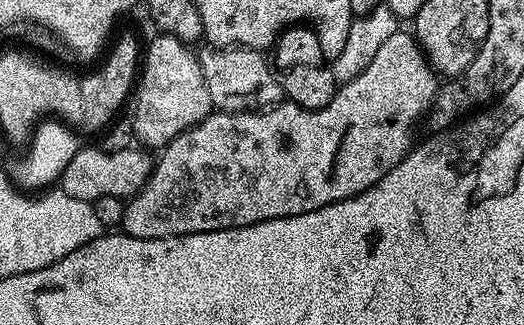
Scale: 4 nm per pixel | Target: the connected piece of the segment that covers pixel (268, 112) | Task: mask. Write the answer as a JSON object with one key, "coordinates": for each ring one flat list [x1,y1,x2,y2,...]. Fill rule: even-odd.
{"coordinates":[[398,32,391,36,391,40,386,40,380,46,379,52,375,52,375,60,371,60,371,64,367,64,367,68,363,72,359,72,359,76,355,76,355,80,338,85,336,96,323,108,308,110,302,106,296,106,295,103,288,100,282,100,276,106,264,110,208,114,199,124,195,124,190,130,185,130,179,136,175,136,175,140,171,140,158,153,161,155,156,155,153,171,149,174,145,187,125,202,125,211,123,212,120,229,131,235,132,238,171,238,178,234,198,234,208,230,226,230,232,226,250,226,256,222,295,216,361,194,367,188,374,186,380,178,387,176,387,172,391,172,391,168,395,168,395,164,399,164,409,155,410,150,415,145,413,129,416,128,417,121,420,118,422,121,428,115,433,99,437,97,438,89,438,75,430,66,425,51,418,46,416,37,409,32,406,32,406,34]]}

